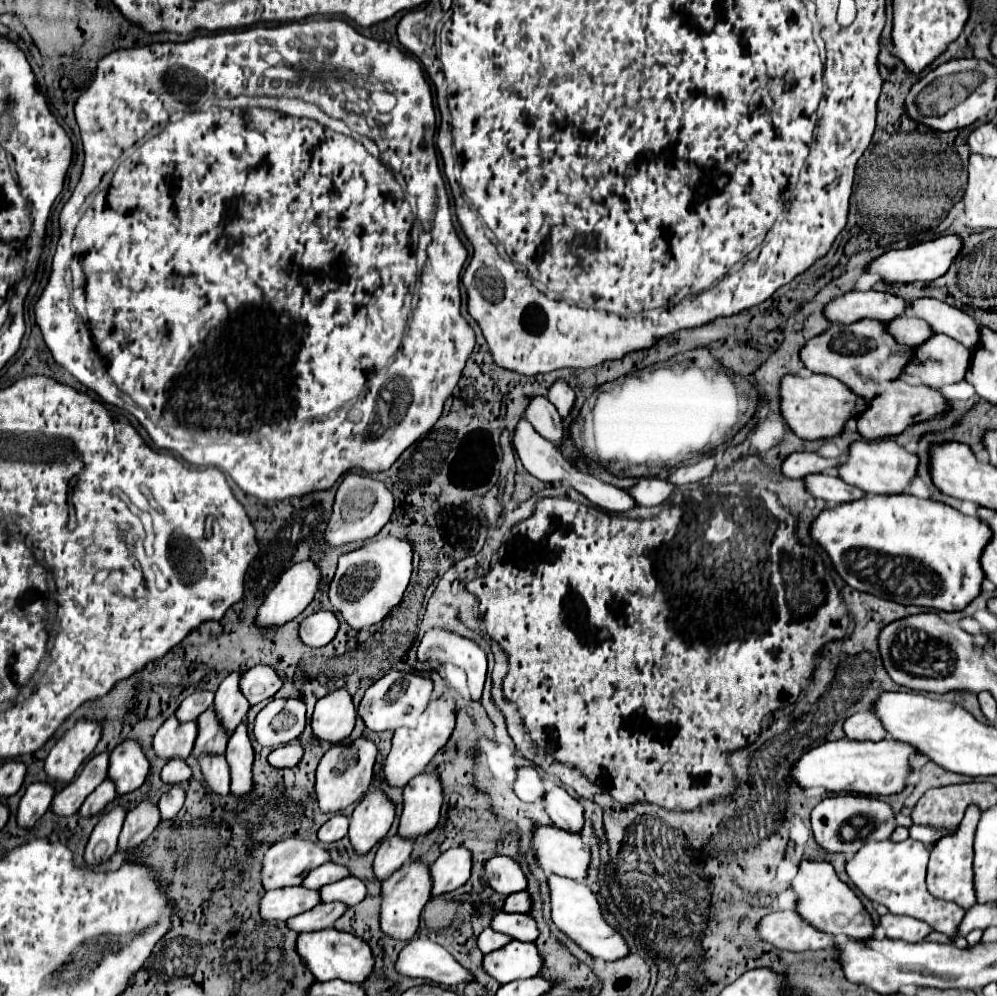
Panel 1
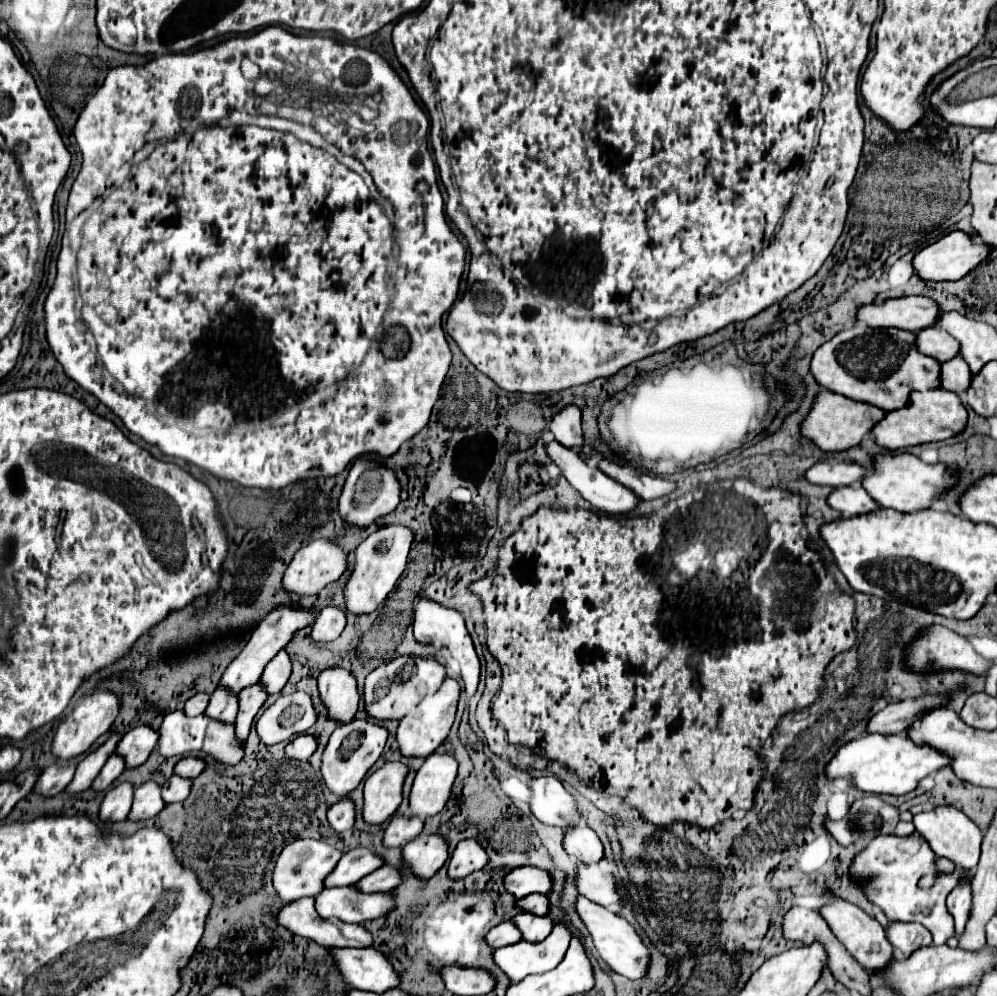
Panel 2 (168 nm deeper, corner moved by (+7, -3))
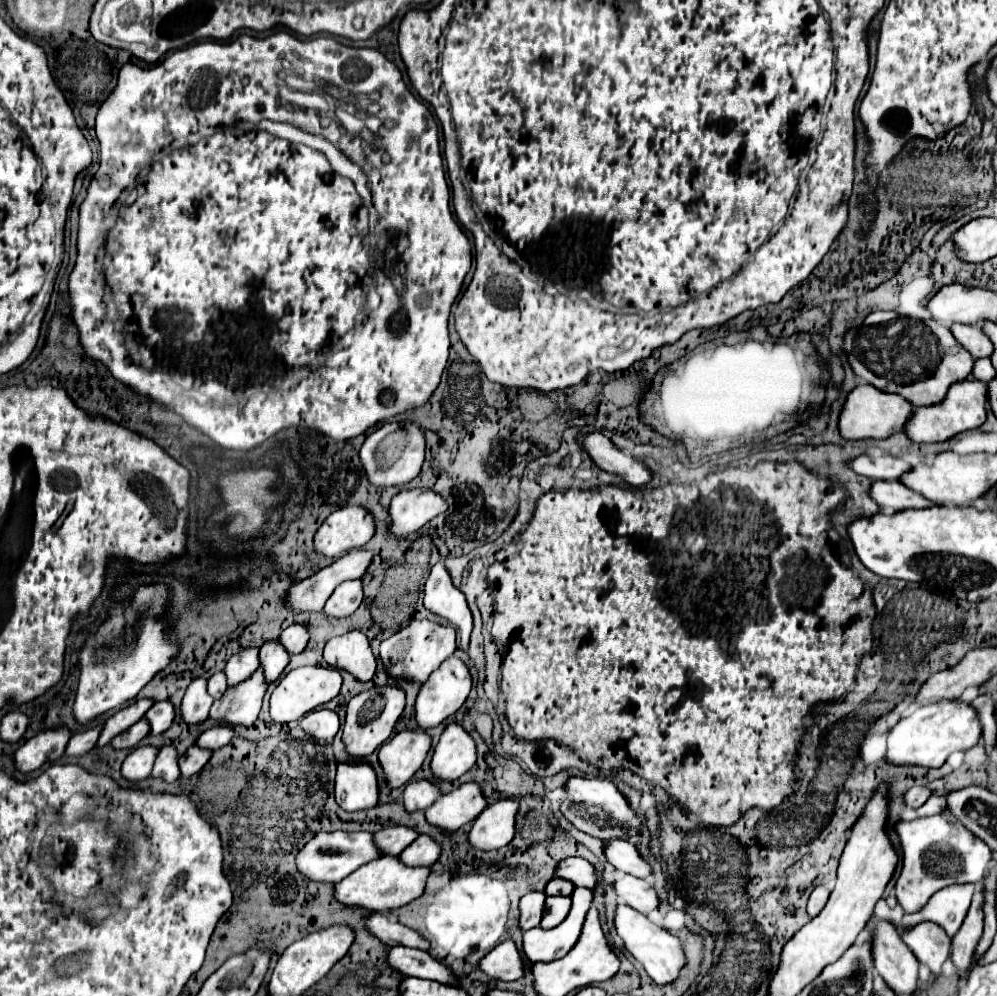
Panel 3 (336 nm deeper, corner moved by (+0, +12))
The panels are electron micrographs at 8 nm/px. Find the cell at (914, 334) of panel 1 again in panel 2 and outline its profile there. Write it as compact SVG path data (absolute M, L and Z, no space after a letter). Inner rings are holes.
M929 327L917 333L917 349L923 355L935 357L939 363L945 363L953 359L953 355L959 355L961 345L945 329Z

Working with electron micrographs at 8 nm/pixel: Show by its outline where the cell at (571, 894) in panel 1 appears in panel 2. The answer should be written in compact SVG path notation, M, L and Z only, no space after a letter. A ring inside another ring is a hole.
M579 897L577 911L579 911L583 923L587 925L601 959L613 971L617 971L619 975L625 975L627 979L641 979L641 977L647 975L647 969L649 969L649 963L651 963L649 947L643 943L643 939L639 937L639 933L635 931L635 927L629 921L625 921L623 917L611 913L609 909L601 907L601 905L585 899L585 897Z

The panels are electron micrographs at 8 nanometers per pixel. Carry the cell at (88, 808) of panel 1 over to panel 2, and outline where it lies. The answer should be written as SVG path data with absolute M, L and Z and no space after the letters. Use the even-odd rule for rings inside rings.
M113 753L113 755L107 759L105 767L101 769L101 773L95 777L93 789L107 789L107 787L123 773L123 769L125 769L125 759L123 759L121 755Z

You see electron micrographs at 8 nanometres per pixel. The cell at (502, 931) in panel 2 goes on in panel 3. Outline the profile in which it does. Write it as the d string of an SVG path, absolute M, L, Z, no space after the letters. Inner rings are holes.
M530 892L524 898L520 898L520 916L518 926L520 930L530 930L540 924L542 912L544 912L544 892Z

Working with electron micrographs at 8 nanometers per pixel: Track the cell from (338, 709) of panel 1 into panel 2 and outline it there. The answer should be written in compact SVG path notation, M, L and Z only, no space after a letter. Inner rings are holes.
M331 667L321 671L317 683L329 717L339 723L353 721L361 699L357 691L357 679L353 677L353 673L343 667Z

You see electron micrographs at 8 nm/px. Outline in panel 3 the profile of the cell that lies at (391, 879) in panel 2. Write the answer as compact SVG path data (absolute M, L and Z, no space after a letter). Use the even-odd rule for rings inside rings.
M418 836L412 844L408 844L400 854L400 862L414 866L432 866L440 856L440 846L430 836Z

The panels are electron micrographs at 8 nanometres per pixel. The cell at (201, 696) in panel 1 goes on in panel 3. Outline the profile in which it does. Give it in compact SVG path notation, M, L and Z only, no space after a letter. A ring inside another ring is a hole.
M222 672L214 674L214 676L208 680L208 694L210 694L212 698L220 698L226 688L228 688L228 686L226 686L226 676L224 676Z

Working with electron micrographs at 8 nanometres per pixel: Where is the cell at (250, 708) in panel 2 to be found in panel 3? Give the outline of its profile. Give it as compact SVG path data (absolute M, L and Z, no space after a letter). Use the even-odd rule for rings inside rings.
M278 640L266 642L260 648L260 666L264 670L266 684L272 684L274 680L278 680L278 676L286 668L288 660L290 660L290 656L288 656L288 652L284 652L284 648L278 644Z

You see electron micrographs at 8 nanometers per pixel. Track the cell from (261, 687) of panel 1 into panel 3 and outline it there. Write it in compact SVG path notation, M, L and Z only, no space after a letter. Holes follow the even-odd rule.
M292 624L290 628L286 628L282 634L280 634L280 644L286 648L286 652L290 656L294 654L300 654L306 644L308 644L308 630L304 626L298 626L298 624Z

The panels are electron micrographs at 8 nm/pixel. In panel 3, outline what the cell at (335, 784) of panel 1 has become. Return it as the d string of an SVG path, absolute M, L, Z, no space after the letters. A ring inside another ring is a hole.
M380 686L368 692L354 696L346 706L346 722L342 728L342 742L350 758L360 760L372 754L378 746L382 746L394 732L396 720L404 710L404 692L396 686Z

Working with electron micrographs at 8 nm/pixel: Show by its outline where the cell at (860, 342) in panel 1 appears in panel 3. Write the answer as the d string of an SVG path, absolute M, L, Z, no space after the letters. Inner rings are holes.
M896 312L868 314L868 318L860 326L846 330L844 340L842 340L842 348L846 352L846 358L848 358L852 372L858 378L876 386L882 392L900 394L912 406L928 406L928 404L940 402L946 396L946 390L950 388L950 384L968 378L970 370L972 370L972 356L968 352L964 352L964 348L960 348L960 344L956 344L952 332L946 326L940 326L934 320L924 322L918 318L900 316Z

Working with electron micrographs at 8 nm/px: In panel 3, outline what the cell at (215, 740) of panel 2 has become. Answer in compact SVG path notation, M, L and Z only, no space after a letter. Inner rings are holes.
M258 670L244 684L228 688L222 698L214 700L210 718L228 726L252 726L260 714L264 692L264 674Z

